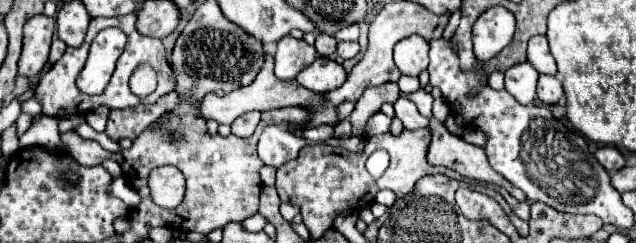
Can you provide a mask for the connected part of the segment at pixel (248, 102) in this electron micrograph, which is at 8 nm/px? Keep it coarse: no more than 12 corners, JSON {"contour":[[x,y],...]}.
{"contour":[[273,55],[247,87],[205,95],[203,119],[231,125],[249,111],[307,105],[309,125],[335,125],[335,107],[297,81],[277,79]]}

